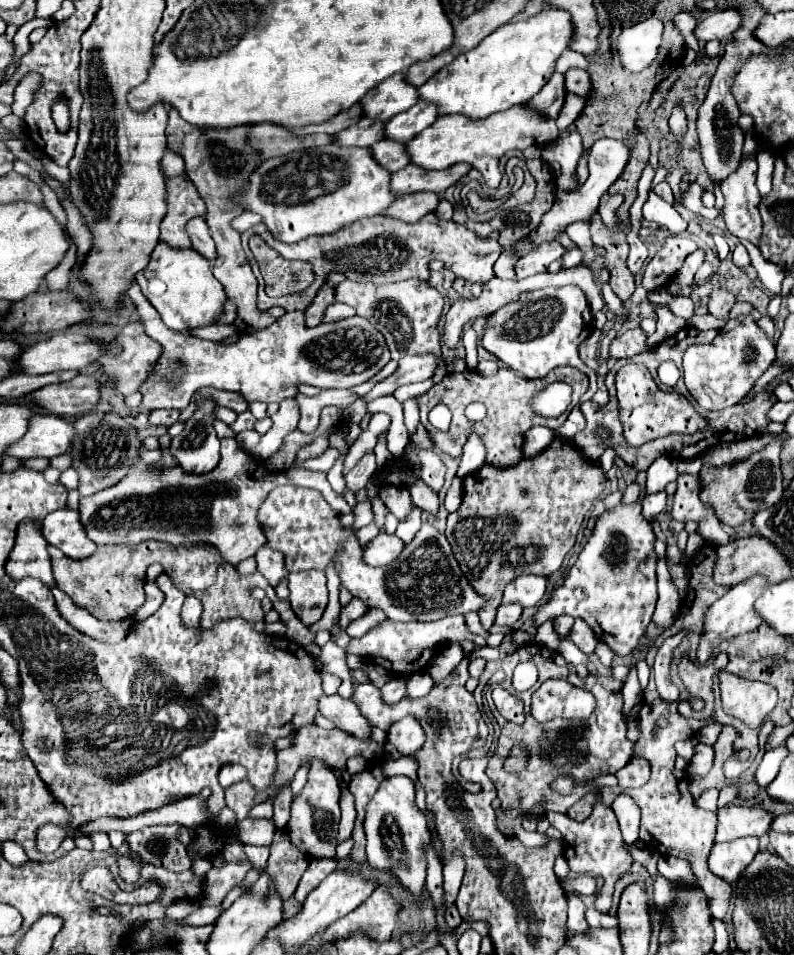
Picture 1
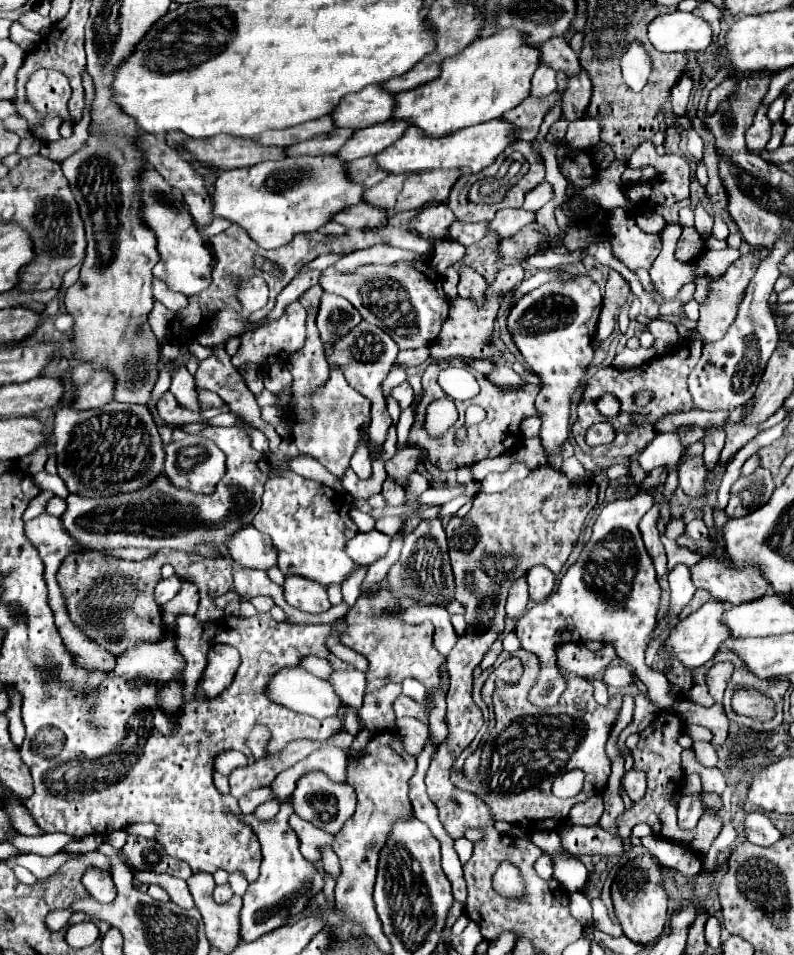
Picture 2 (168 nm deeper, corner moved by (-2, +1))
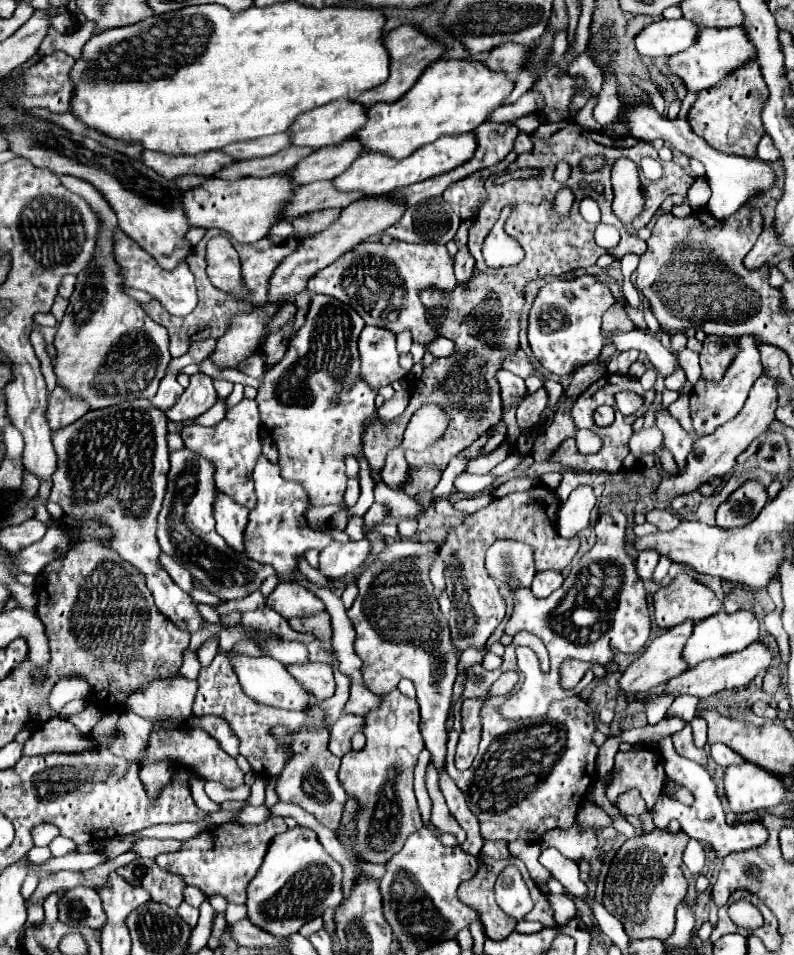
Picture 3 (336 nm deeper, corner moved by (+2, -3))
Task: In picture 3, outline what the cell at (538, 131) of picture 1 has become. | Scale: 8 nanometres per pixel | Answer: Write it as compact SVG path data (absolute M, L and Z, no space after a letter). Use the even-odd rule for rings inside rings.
M460 133L460 135L450 135L444 139L438 139L434 143L428 143L424 147L420 147L416 153L412 153L406 159L392 159L384 153L362 153L360 159L356 159L356 163L352 163L352 167L348 171L344 171L340 177L334 179L334 185L340 191L354 191L360 189L366 195L378 195L378 193L388 193L400 187L408 187L420 181L426 181L430 177L448 173L460 165L464 165L468 159L472 159L472 155L476 153L478 141L476 135L470 133Z

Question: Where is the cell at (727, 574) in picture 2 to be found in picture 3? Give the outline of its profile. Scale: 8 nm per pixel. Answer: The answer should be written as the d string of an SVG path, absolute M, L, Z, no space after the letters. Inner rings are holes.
M686 573L676 575L676 579L654 593L654 617L664 629L682 623L684 619L706 619L722 609L722 601L716 593L692 579Z

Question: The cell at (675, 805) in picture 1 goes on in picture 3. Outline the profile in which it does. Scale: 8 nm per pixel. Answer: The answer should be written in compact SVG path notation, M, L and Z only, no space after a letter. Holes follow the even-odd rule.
M632 747L630 751L618 751L614 763L614 783L606 789L610 801L616 801L618 795L636 787L640 789L648 811L654 809L658 797L662 795L666 783L662 757L652 747Z

